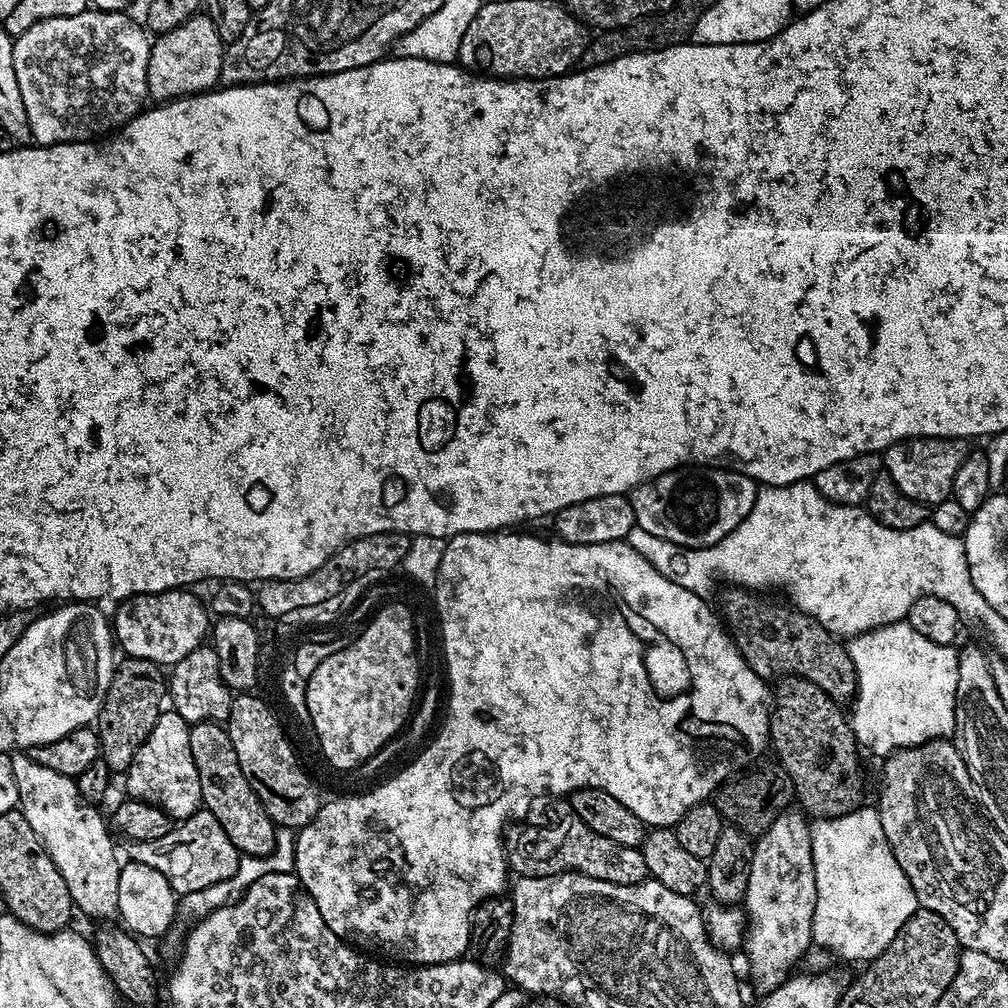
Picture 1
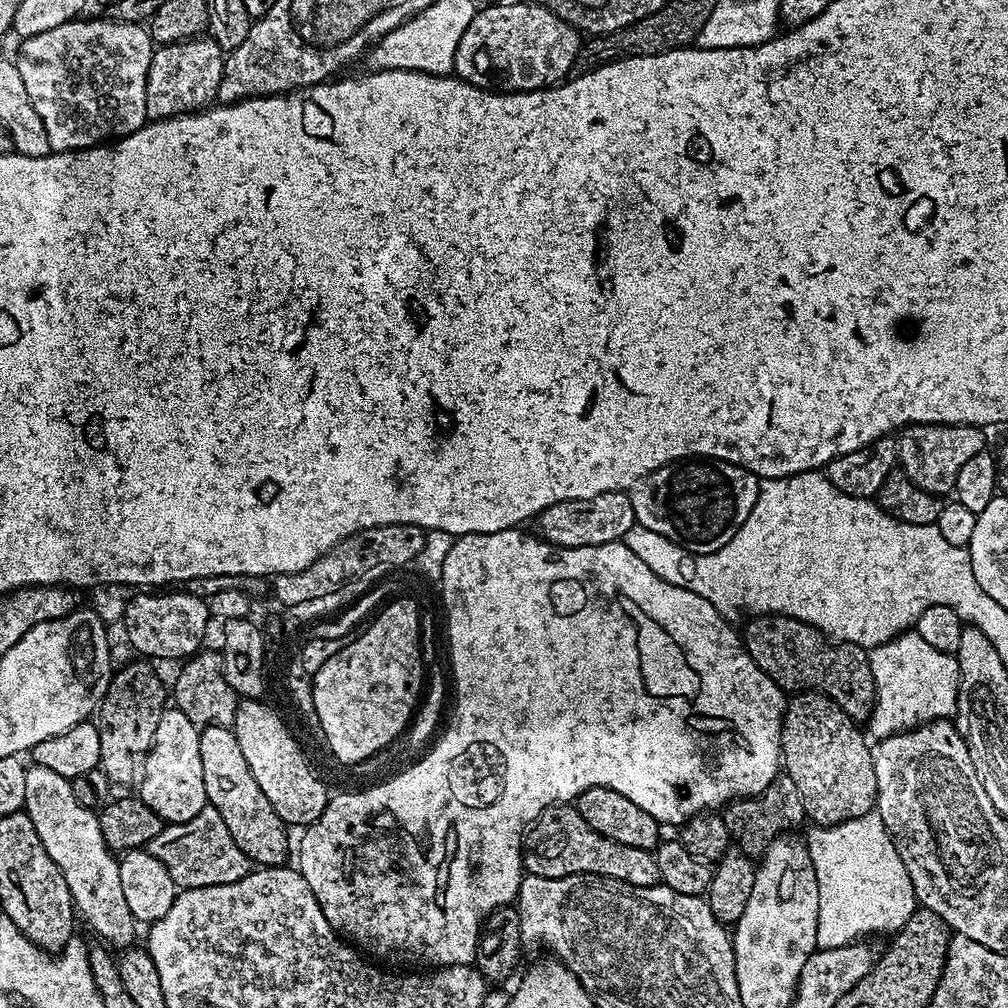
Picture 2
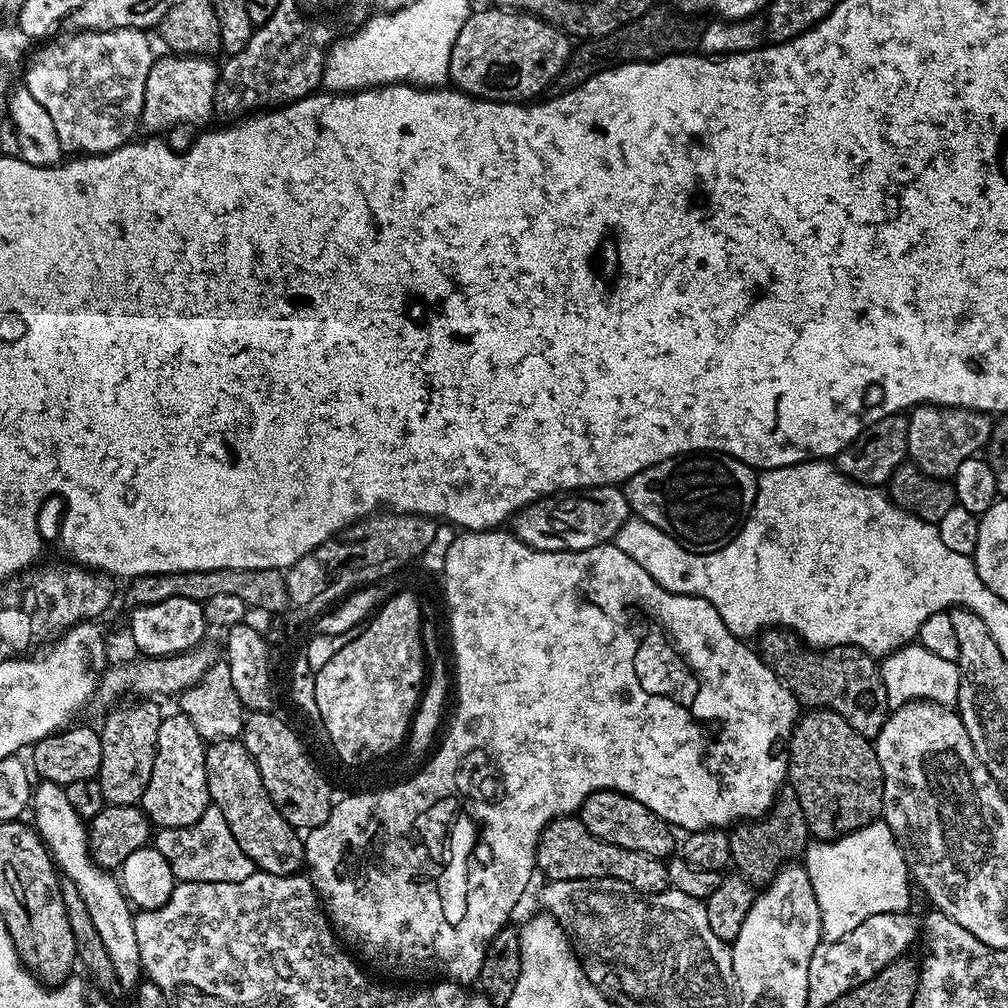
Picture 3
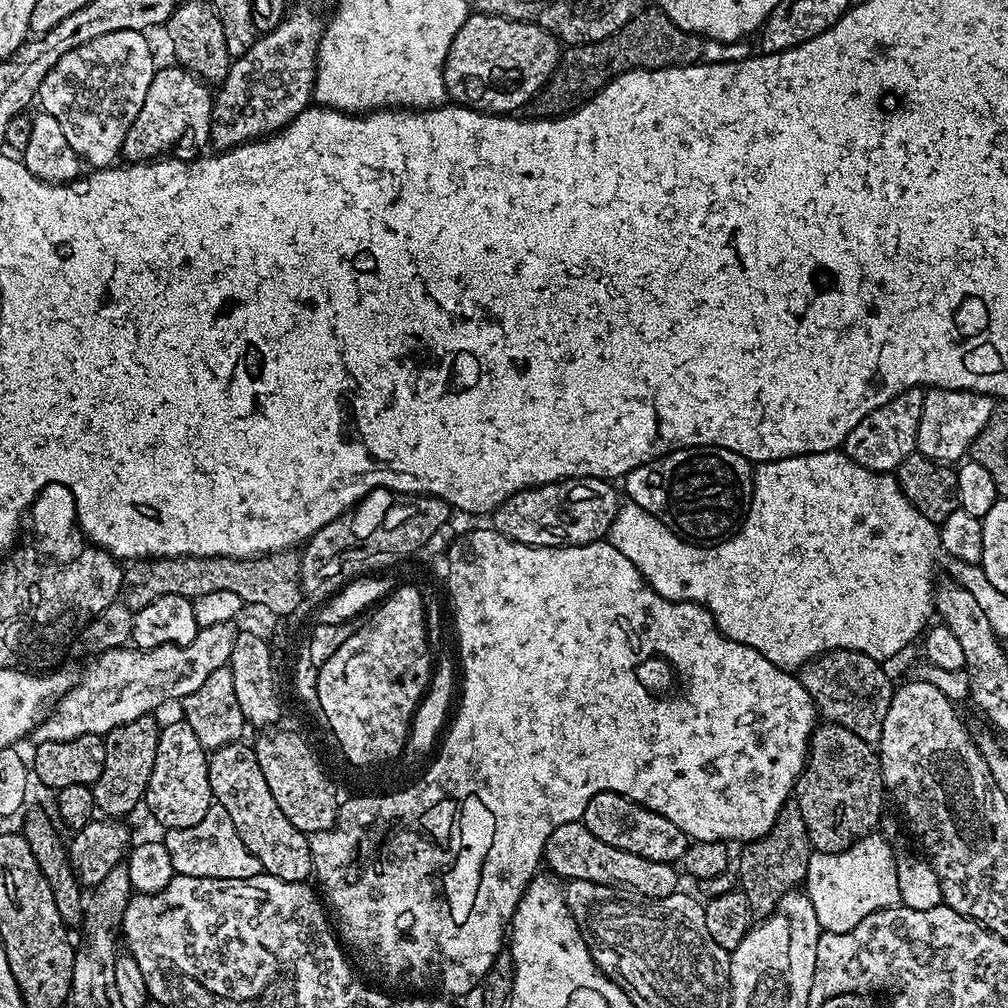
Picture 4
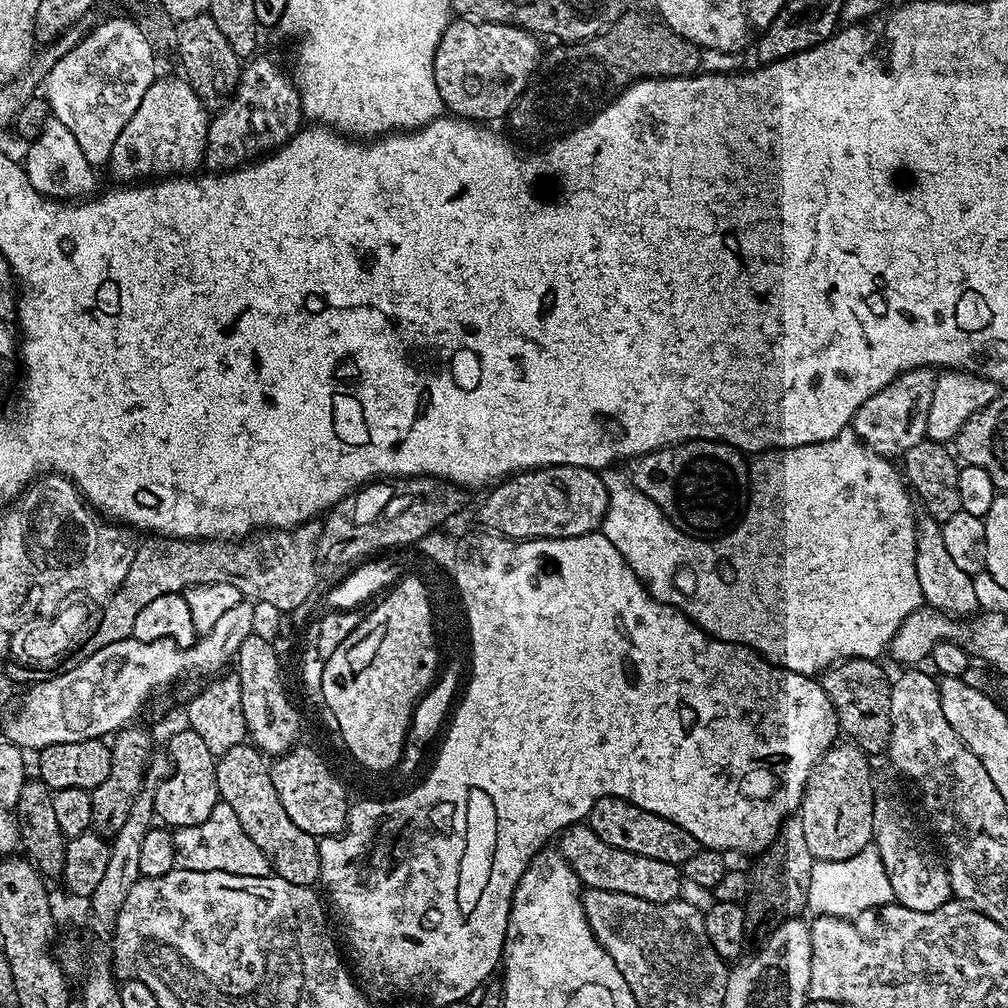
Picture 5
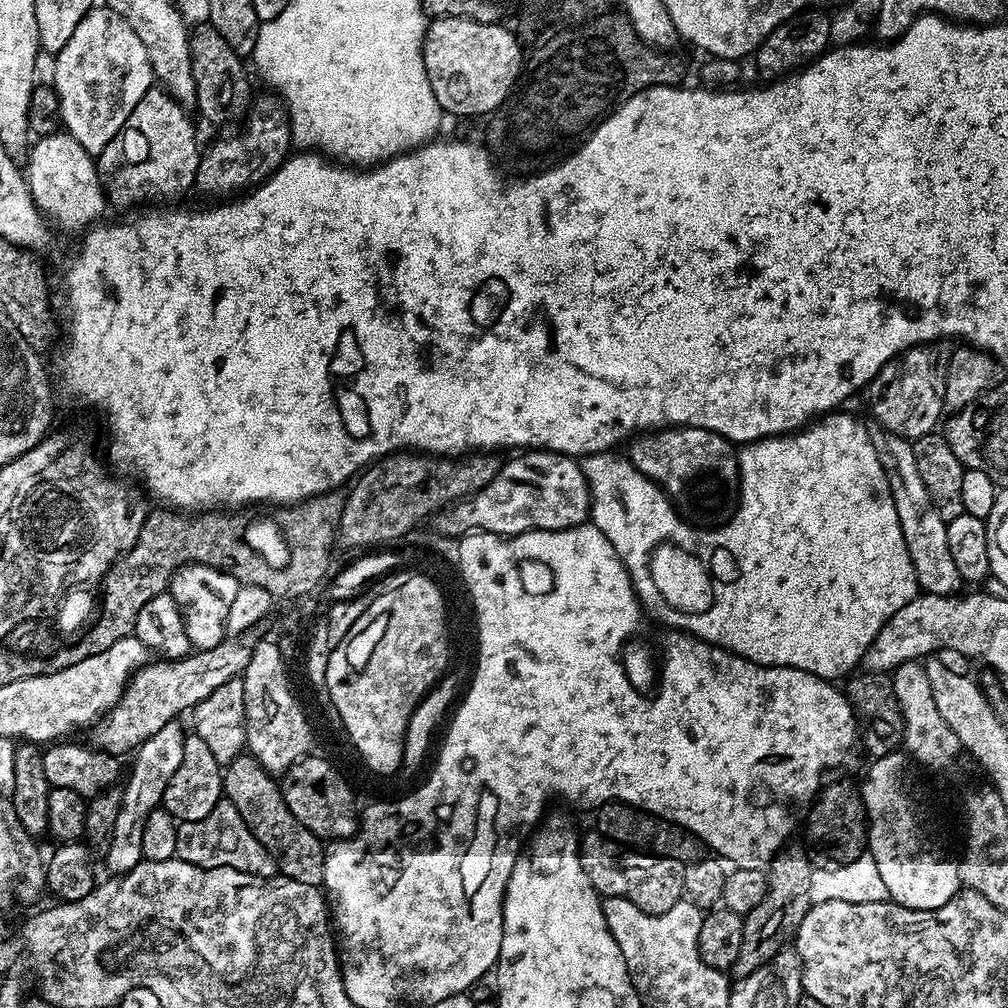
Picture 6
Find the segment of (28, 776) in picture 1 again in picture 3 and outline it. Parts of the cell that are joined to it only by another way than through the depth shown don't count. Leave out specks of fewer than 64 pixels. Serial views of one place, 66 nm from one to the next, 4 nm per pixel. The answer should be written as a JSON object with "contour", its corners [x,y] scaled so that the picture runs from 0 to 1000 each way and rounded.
{"contour":[[[41,773],[35,779],[30,795],[30,810],[34,820],[40,827],[53,854],[62,866],[63,871],[68,872],[77,879],[77,885],[84,896],[91,916],[103,936],[103,939],[115,962],[115,969],[122,985],[134,983],[142,969],[140,947],[137,943],[137,931],[134,930],[134,906],[124,888],[122,878],[115,873],[106,861],[98,861],[95,852],[87,841],[87,823],[85,814],[69,800],[69,792],[65,792],[63,779]]]}

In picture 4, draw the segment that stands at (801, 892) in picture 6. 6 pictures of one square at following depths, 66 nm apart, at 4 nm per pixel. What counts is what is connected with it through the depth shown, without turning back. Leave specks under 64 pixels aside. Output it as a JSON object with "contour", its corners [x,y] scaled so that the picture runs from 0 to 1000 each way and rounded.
{"contour":[[[783,794],[778,798],[768,819],[757,831],[741,834],[735,841],[730,862],[733,884],[742,893],[742,901],[747,910],[760,910],[769,903],[770,896],[780,885],[787,884],[802,869],[806,840],[796,806],[790,796]]]}

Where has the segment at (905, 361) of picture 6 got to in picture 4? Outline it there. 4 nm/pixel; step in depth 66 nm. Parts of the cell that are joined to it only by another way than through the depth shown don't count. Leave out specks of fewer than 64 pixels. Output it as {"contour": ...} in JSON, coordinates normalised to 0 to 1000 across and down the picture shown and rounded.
{"contour":[[[901,385],[888,393],[883,400],[859,411],[859,415],[855,415],[855,419],[851,419],[851,423],[847,423],[847,427],[843,427],[843,431],[837,436],[837,451],[864,468],[888,469],[893,459],[904,448],[909,447],[911,419],[915,415],[917,391],[917,385]]]}

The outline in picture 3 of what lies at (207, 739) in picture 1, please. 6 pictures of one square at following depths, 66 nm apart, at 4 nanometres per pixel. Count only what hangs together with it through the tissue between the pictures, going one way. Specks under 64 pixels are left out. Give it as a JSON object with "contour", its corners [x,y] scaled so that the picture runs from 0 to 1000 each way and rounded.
{"contour":[[[241,733],[211,734],[204,742],[204,768],[209,797],[220,804],[220,812],[228,819],[228,827],[244,843],[251,858],[259,865],[273,869],[292,869],[303,860],[302,834],[272,800],[256,760],[248,752]]]}

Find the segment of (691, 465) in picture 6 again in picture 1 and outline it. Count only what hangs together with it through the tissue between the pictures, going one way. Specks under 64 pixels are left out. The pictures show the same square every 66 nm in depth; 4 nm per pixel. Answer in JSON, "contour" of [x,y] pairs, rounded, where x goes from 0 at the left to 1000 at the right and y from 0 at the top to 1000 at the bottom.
{"contour":[[[675,466],[656,468],[649,475],[633,481],[625,489],[633,523],[653,534],[664,536],[667,540],[674,540],[680,546],[707,544],[714,537],[720,535],[742,513],[750,497],[751,477],[747,476],[745,472],[739,472],[737,467],[726,467],[730,468],[702,468],[699,472],[694,468]]]}

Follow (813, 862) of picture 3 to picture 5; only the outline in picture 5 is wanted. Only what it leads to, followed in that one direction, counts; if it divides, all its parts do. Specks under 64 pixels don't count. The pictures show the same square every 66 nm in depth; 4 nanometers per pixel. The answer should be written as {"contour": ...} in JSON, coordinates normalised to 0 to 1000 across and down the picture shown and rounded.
{"contour":[[[862,839],[847,847],[847,851],[839,851],[835,855],[809,854],[800,901],[810,909],[847,911],[853,905],[873,901],[886,896],[886,893],[883,871],[879,867],[873,844],[868,839]]]}

